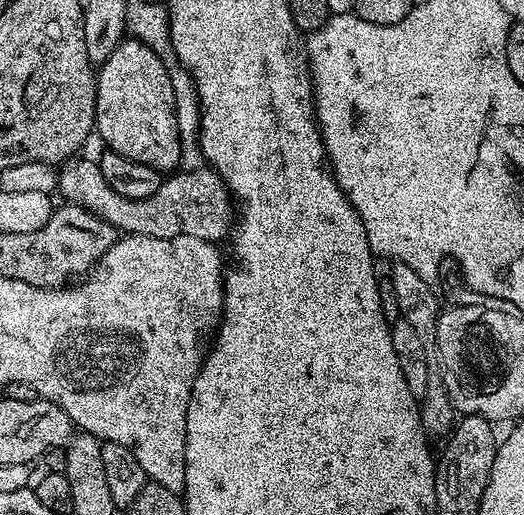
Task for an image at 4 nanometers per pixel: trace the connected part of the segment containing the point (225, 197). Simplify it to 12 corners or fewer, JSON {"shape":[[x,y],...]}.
{"shape":[[100,163],[58,171],[66,201],[120,233],[217,244],[231,195],[209,166],[172,173],[129,200]]}

